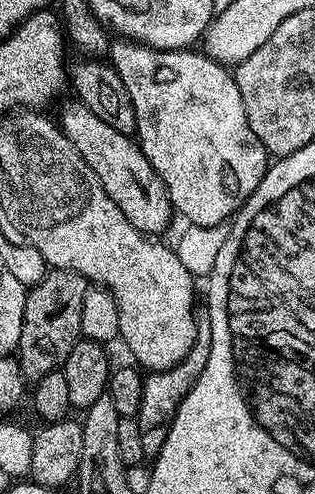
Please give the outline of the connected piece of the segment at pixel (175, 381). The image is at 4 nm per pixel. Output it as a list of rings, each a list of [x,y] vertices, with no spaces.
[[[209,317],[198,318],[198,334],[194,337],[194,343],[189,352],[170,370],[156,370],[147,373],[142,380],[142,395],[140,396],[140,408],[137,412],[138,427],[140,428],[140,440],[147,456],[156,456],[160,448],[164,448],[164,440],[168,440],[170,421],[176,416],[184,396],[200,380],[200,372],[204,372],[204,364],[208,364],[208,356],[212,348],[212,328]]]

